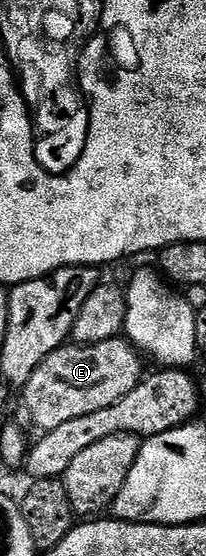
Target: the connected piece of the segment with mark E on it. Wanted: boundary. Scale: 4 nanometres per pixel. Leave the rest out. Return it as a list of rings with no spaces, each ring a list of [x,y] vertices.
[[[121,336],[91,345],[61,345],[32,371],[32,379],[28,379],[25,389],[21,390],[20,397],[31,423],[38,431],[49,431],[72,419],[80,419],[80,415],[92,415],[92,411],[120,403],[128,391],[142,382],[142,360],[143,354]]]

